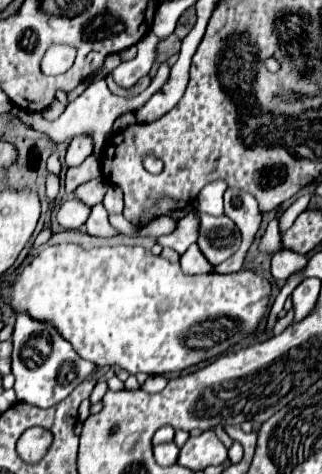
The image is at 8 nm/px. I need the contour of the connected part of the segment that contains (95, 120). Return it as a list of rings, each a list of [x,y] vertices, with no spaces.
[[[161,63],[155,77],[153,77],[153,81],[151,81],[151,85],[149,85],[141,95],[137,95],[137,97],[133,97],[133,99],[125,99],[125,97],[113,95],[113,93],[107,89],[105,81],[101,79],[101,81],[97,81],[97,83],[91,83],[89,89],[87,89],[79,99],[71,101],[69,107],[65,109],[65,113],[63,113],[59,119],[55,119],[55,121],[47,121],[41,113],[29,113],[29,111],[21,111],[21,109],[19,109],[19,113],[17,113],[17,119],[19,119],[23,125],[27,125],[29,129],[47,135],[49,139],[53,139],[54,143],[72,140],[74,137],[80,136],[81,133],[89,133],[89,135],[93,137],[93,141],[95,141],[95,153],[101,155],[101,147],[105,145],[105,139],[113,133],[113,121],[117,119],[117,115],[125,115],[125,113],[129,113],[129,111],[139,109],[153,93],[157,93],[157,91],[163,87],[163,83],[167,81],[167,77],[169,77],[169,67],[167,67],[167,63]]]

